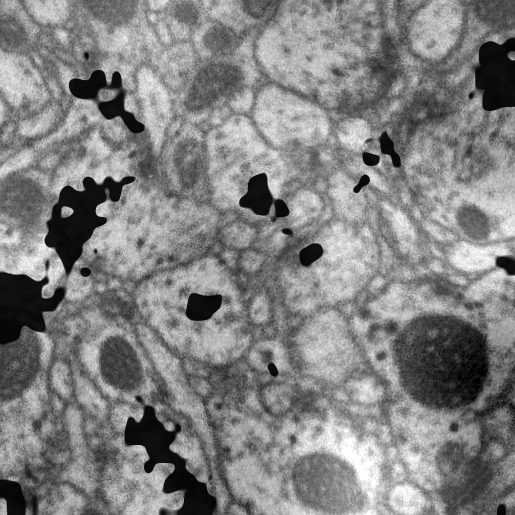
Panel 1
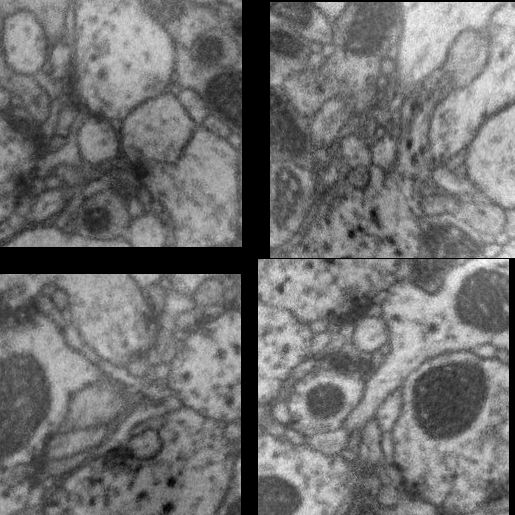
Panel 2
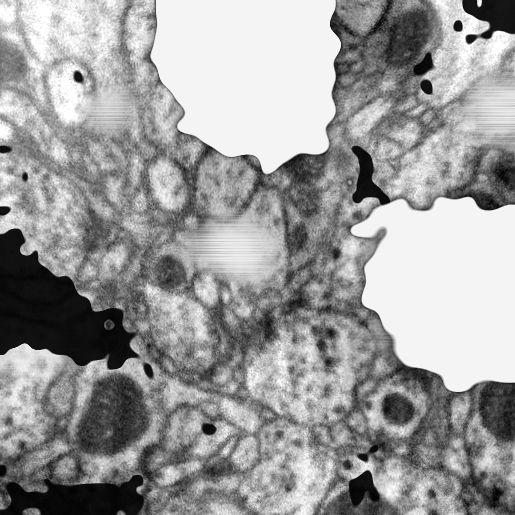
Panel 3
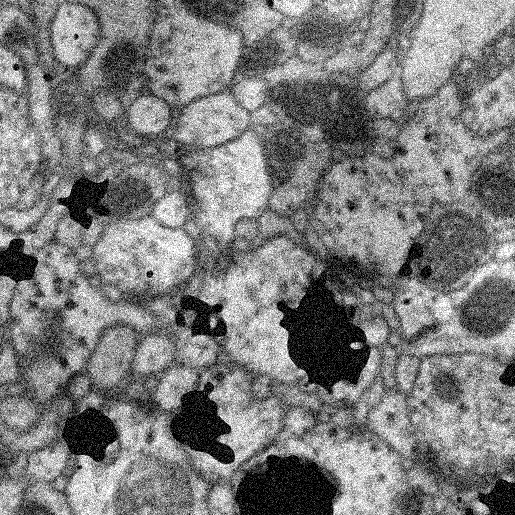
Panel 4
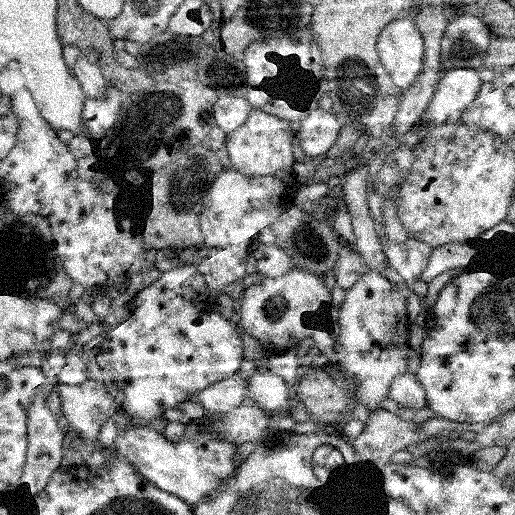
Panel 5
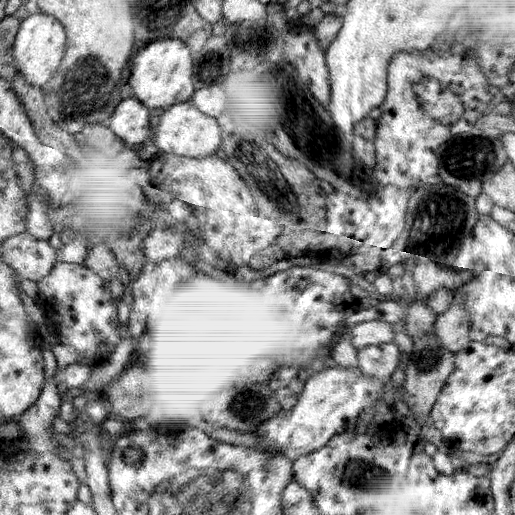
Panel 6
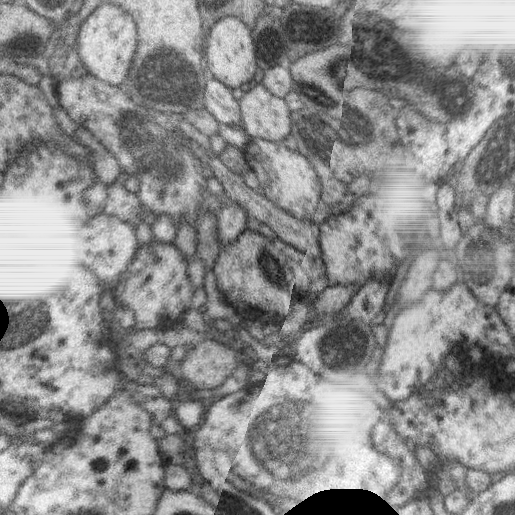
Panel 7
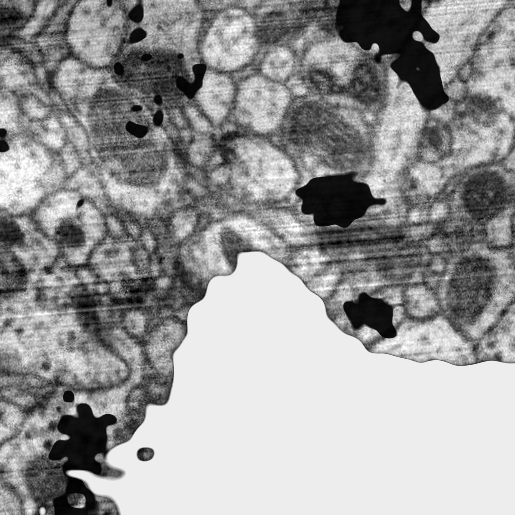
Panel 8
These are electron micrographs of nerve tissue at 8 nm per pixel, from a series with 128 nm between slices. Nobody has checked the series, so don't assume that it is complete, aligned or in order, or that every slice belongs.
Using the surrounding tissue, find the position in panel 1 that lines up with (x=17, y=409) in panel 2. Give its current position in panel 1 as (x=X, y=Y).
(x=429, y=360)

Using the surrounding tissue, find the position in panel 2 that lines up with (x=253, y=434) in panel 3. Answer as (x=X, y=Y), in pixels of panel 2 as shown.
(x=156, y=426)

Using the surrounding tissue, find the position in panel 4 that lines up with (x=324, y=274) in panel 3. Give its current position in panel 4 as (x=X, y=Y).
(x=306, y=218)

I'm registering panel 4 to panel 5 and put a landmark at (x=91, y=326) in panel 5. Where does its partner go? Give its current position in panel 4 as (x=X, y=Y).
(x=371, y=310)

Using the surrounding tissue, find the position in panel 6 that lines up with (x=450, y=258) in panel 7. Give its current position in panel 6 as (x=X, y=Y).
(x=389, y=336)

